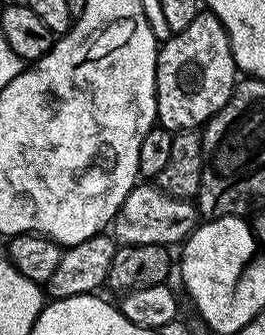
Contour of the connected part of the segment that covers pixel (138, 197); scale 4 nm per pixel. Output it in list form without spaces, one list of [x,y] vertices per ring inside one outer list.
[[[141,182],[129,191],[127,198],[123,198],[123,206],[119,206],[117,216],[111,225],[111,235],[121,246],[130,244],[174,246],[173,244],[180,245],[188,240],[198,223],[199,213],[190,201],[177,200],[152,183]]]

